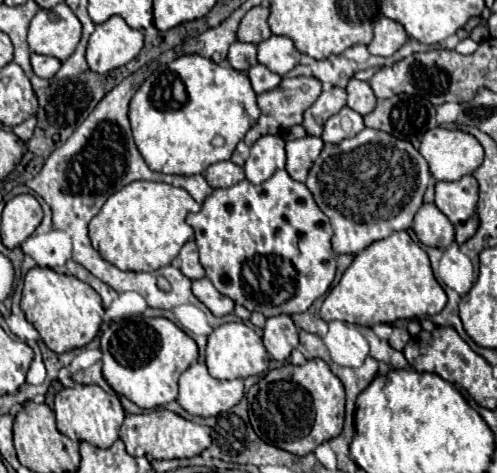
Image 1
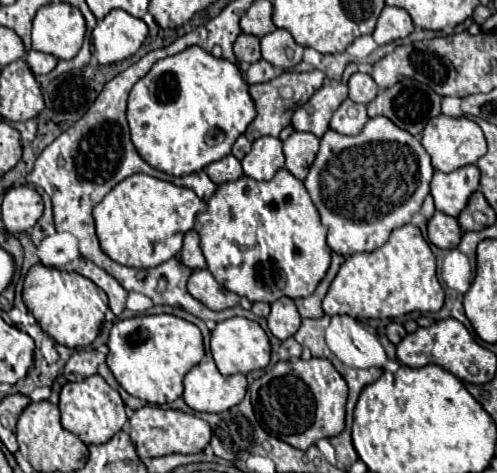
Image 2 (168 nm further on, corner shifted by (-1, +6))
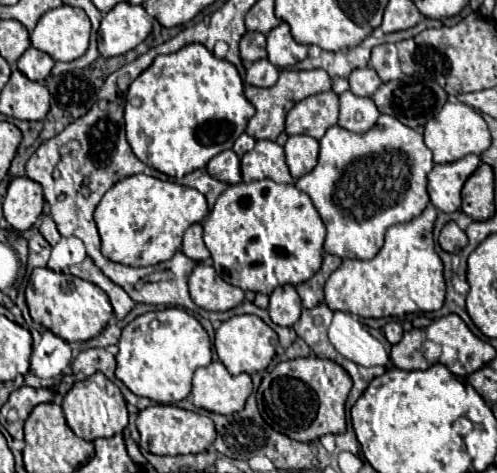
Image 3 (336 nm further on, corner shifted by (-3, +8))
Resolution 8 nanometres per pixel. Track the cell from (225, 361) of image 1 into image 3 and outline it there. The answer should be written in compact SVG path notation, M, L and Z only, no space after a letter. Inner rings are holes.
M231 316L217 328L213 344L219 360L231 374L253 374L271 364L277 346L277 334L259 316Z

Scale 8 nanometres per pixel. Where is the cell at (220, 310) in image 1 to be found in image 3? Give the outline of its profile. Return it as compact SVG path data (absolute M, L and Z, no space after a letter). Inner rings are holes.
M197 264L189 276L189 292L199 308L211 312L225 312L239 306L245 298L243 290L227 284L217 276L211 264Z

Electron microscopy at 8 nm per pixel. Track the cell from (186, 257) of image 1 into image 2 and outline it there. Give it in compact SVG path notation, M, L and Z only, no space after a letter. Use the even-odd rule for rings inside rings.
M189 230L185 234L185 240L183 240L183 248L181 248L181 254L179 254L181 262L191 268L191 270L197 270L197 268L207 268L207 262L205 262L205 256L201 252L201 246L199 246L199 234L197 230Z

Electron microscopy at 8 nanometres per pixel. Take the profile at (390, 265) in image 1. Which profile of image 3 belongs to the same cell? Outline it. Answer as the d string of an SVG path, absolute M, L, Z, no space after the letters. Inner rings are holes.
M427 204L427 208L413 220L395 224L387 230L387 238L379 254L371 260L347 258L329 276L325 284L325 302L329 308L351 312L361 318L391 318L409 312L433 312L441 310L445 300L445 280L443 264L435 252L433 224L437 218L437 208Z

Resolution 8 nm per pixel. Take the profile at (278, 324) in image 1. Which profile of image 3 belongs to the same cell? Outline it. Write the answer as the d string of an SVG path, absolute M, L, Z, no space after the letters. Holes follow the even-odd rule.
M293 286L275 288L269 302L269 316L277 326L293 326L301 316L301 300Z

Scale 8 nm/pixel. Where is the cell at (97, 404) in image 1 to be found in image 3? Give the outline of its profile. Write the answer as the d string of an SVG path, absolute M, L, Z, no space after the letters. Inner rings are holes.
M95 372L83 382L75 382L73 388L63 398L63 414L69 428L83 440L111 438L117 432L123 432L127 426L127 404L119 388L101 372Z

